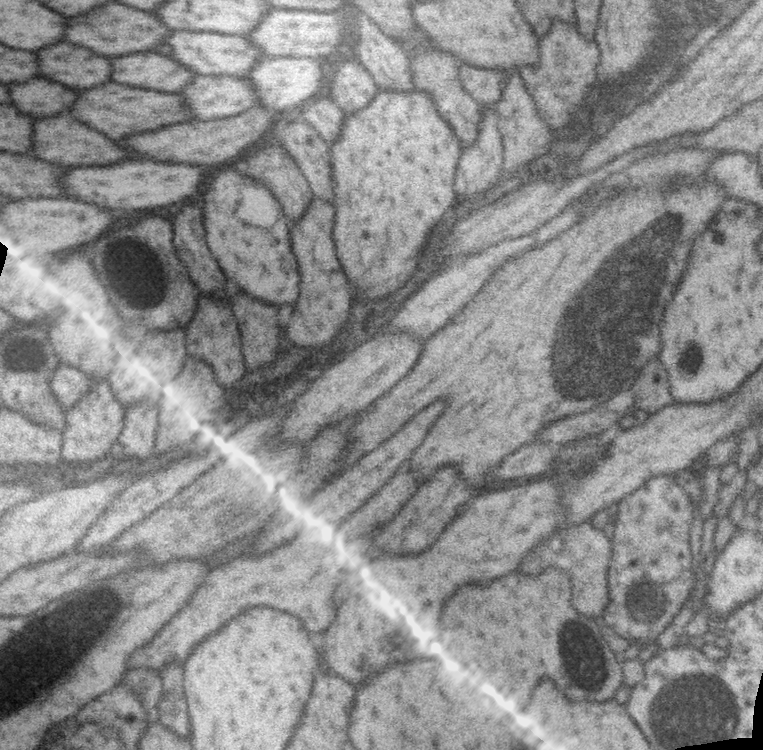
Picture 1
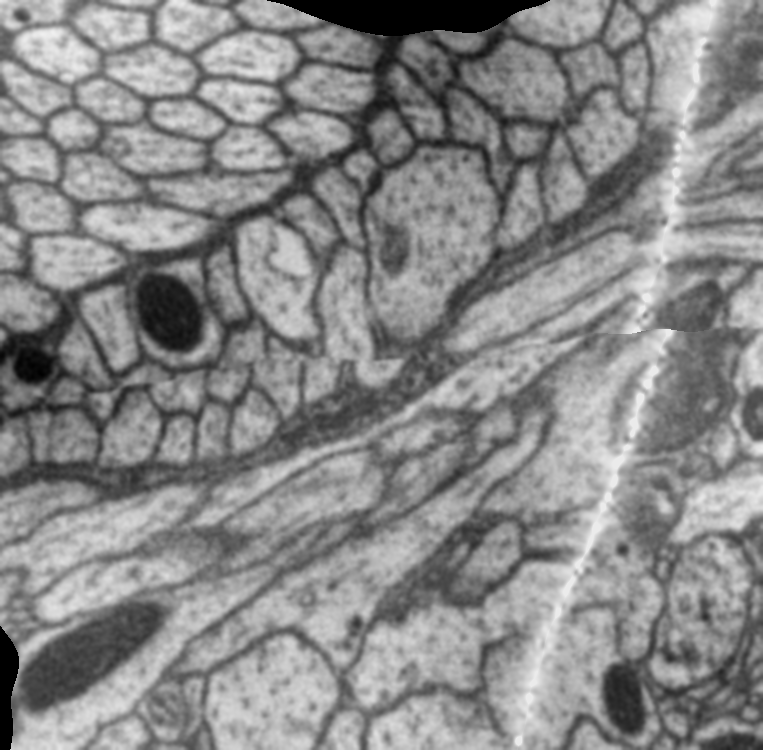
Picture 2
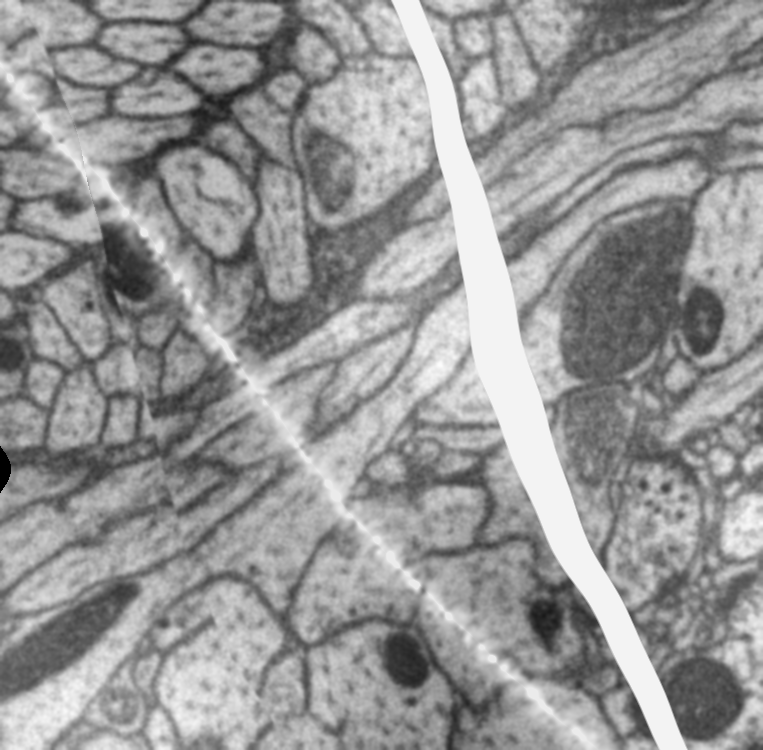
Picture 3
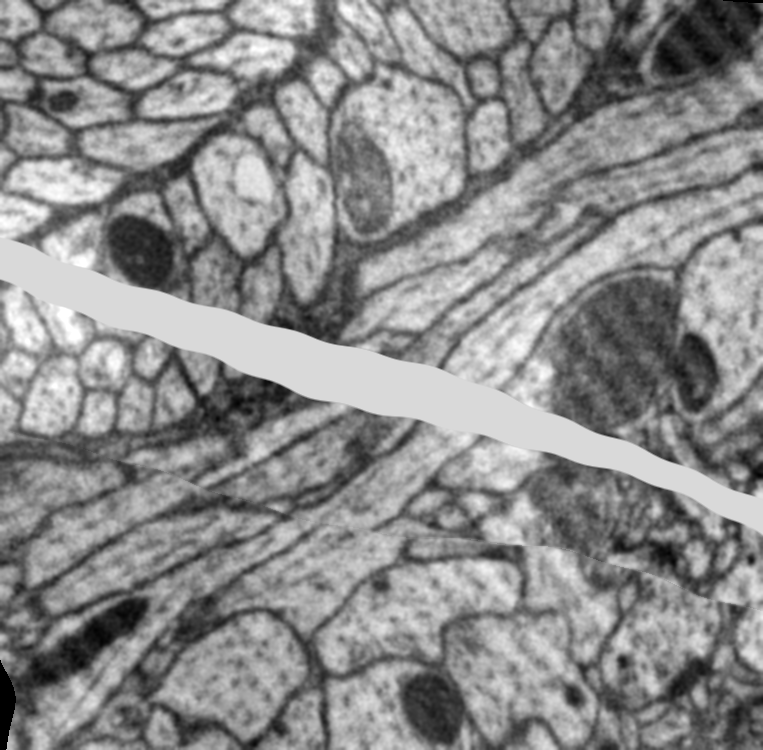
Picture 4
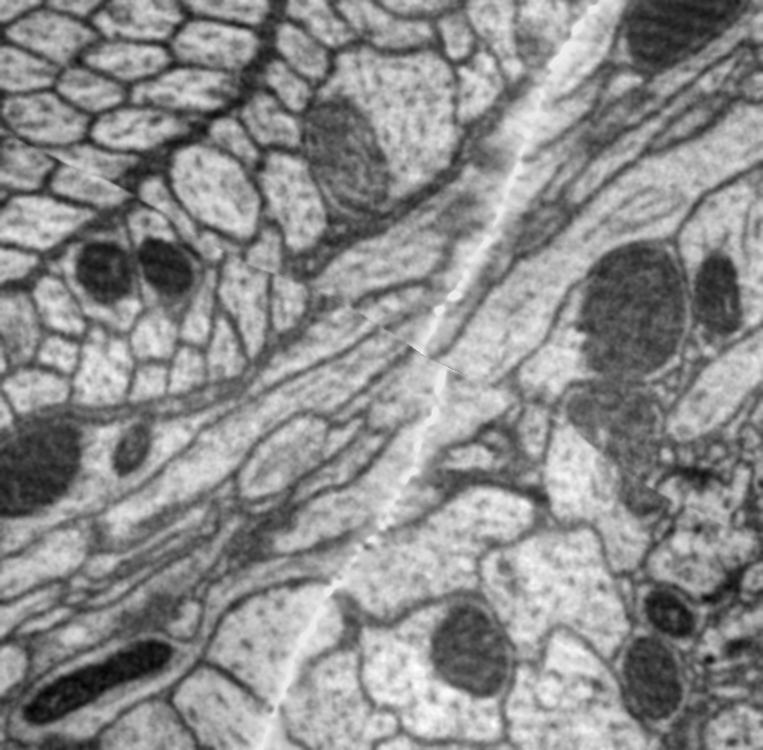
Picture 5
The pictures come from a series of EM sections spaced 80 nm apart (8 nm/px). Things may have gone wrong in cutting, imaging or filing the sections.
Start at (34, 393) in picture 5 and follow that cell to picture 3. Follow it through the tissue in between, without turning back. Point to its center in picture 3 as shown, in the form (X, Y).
(12, 426)

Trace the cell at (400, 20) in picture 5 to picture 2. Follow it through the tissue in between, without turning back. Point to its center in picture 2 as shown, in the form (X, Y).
(472, 125)

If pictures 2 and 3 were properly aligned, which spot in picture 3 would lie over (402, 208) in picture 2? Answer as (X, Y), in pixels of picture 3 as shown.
(341, 134)

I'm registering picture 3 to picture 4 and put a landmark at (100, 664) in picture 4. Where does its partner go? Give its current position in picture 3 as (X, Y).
(89, 649)

